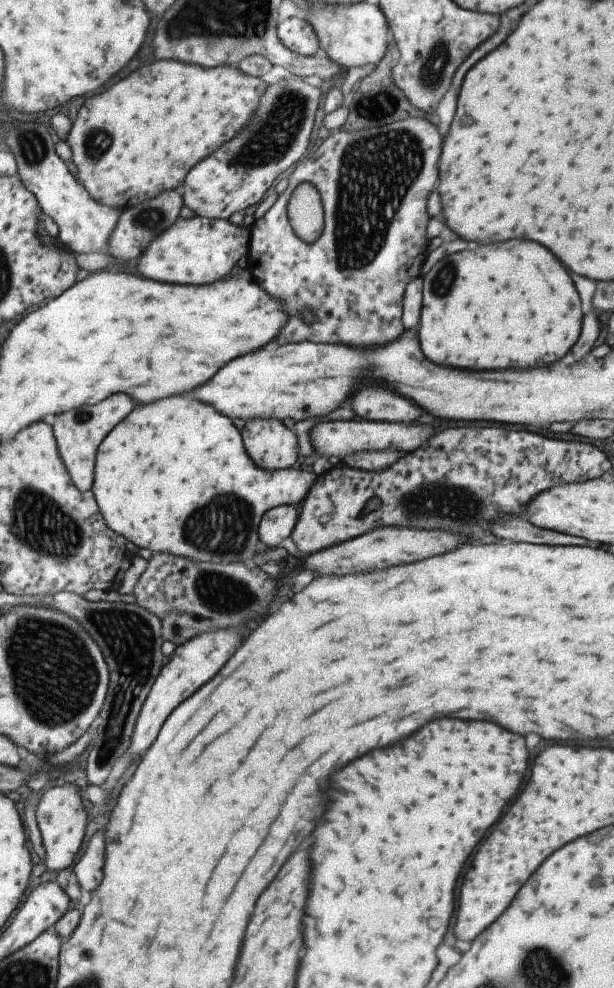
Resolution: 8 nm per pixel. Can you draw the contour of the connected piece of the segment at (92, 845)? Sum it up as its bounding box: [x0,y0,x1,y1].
[73,832,103,890]

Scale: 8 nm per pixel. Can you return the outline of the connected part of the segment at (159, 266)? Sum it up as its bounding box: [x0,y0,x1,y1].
[137,215,249,284]

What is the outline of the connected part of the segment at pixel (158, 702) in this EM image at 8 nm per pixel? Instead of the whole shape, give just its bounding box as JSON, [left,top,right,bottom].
[131,628,241,754]

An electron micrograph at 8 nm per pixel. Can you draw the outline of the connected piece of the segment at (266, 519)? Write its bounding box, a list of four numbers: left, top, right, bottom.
[259,506,298,548]

